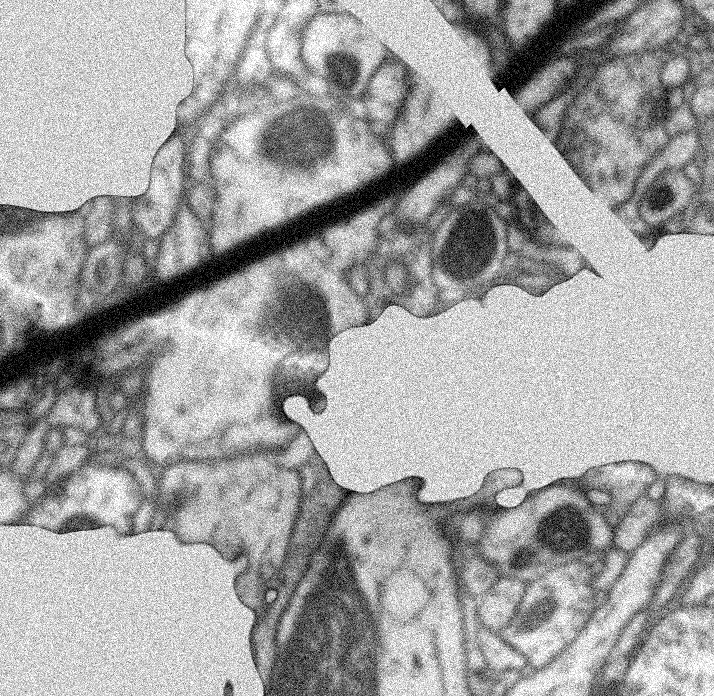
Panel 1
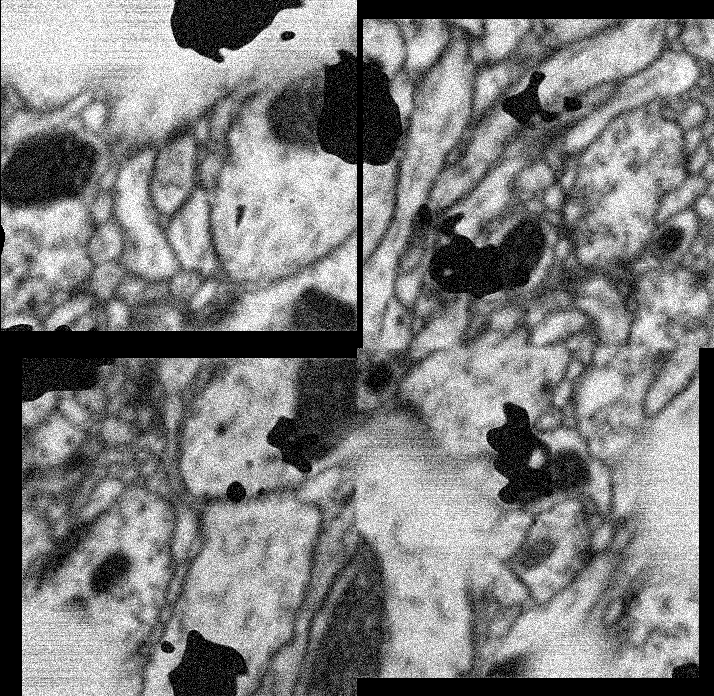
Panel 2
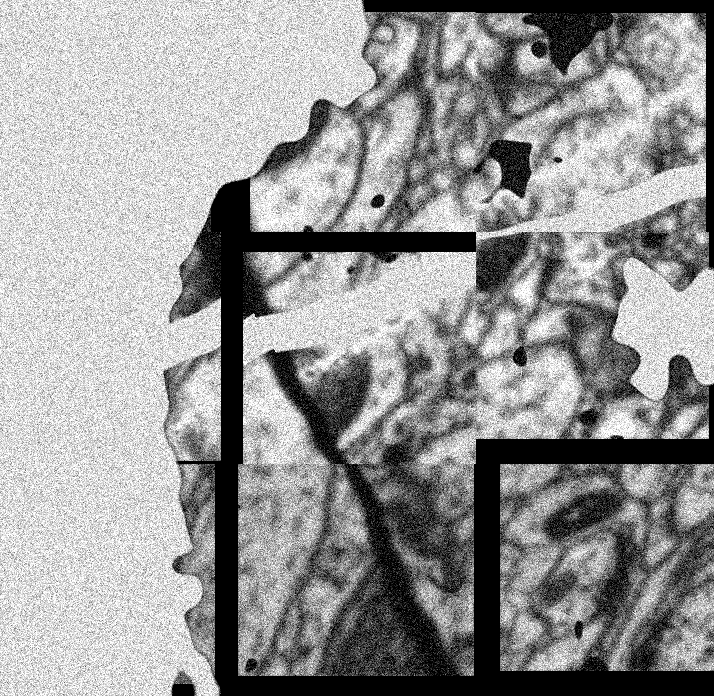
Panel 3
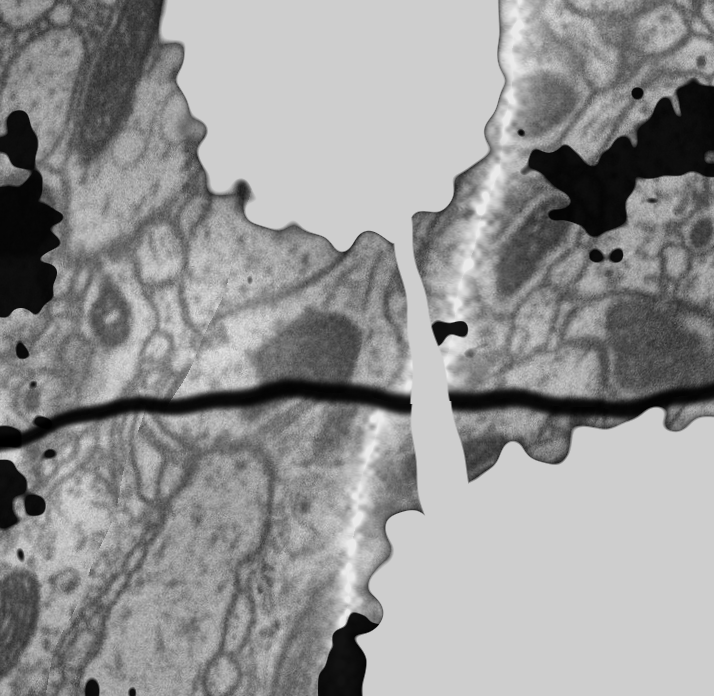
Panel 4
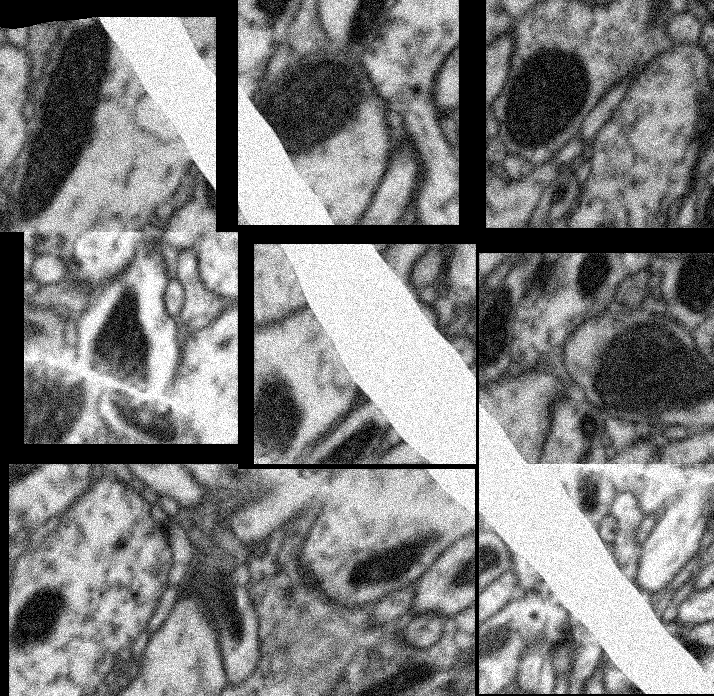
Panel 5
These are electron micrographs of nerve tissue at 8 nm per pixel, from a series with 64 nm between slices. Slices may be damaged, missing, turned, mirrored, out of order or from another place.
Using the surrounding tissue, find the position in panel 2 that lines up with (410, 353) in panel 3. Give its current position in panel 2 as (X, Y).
(417, 312)

